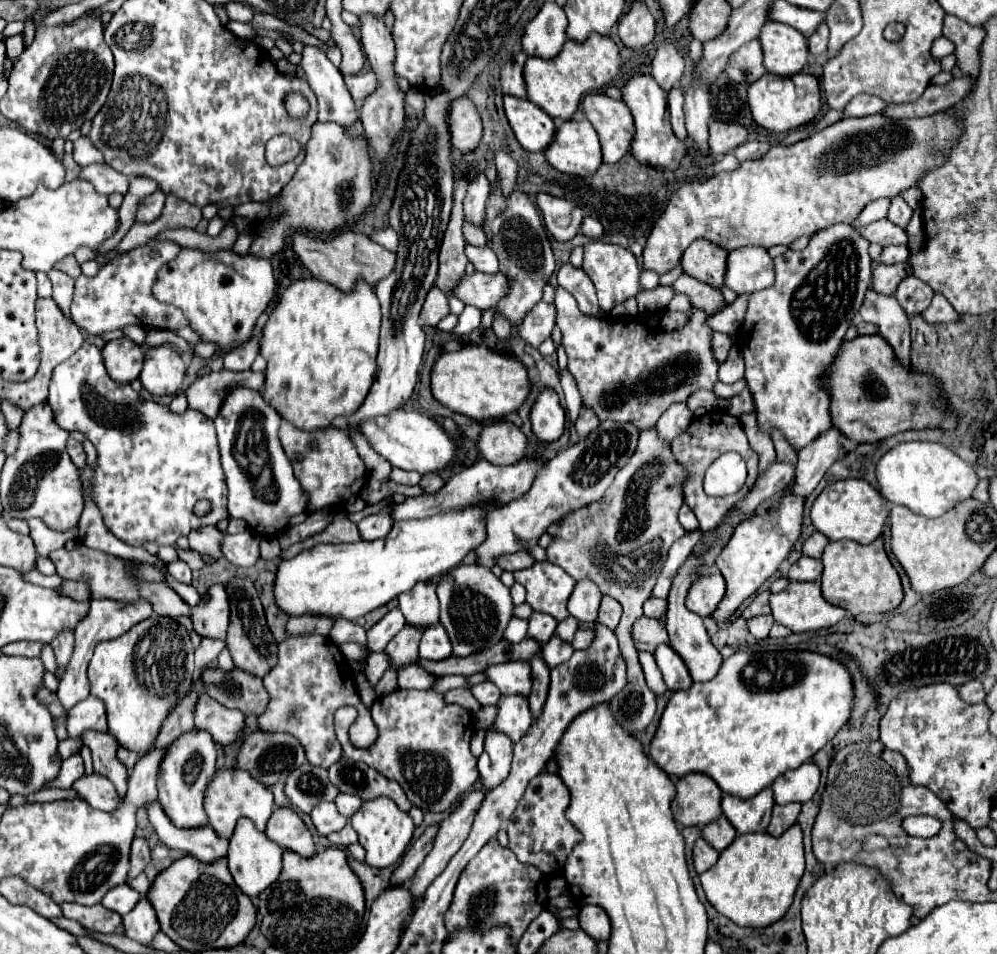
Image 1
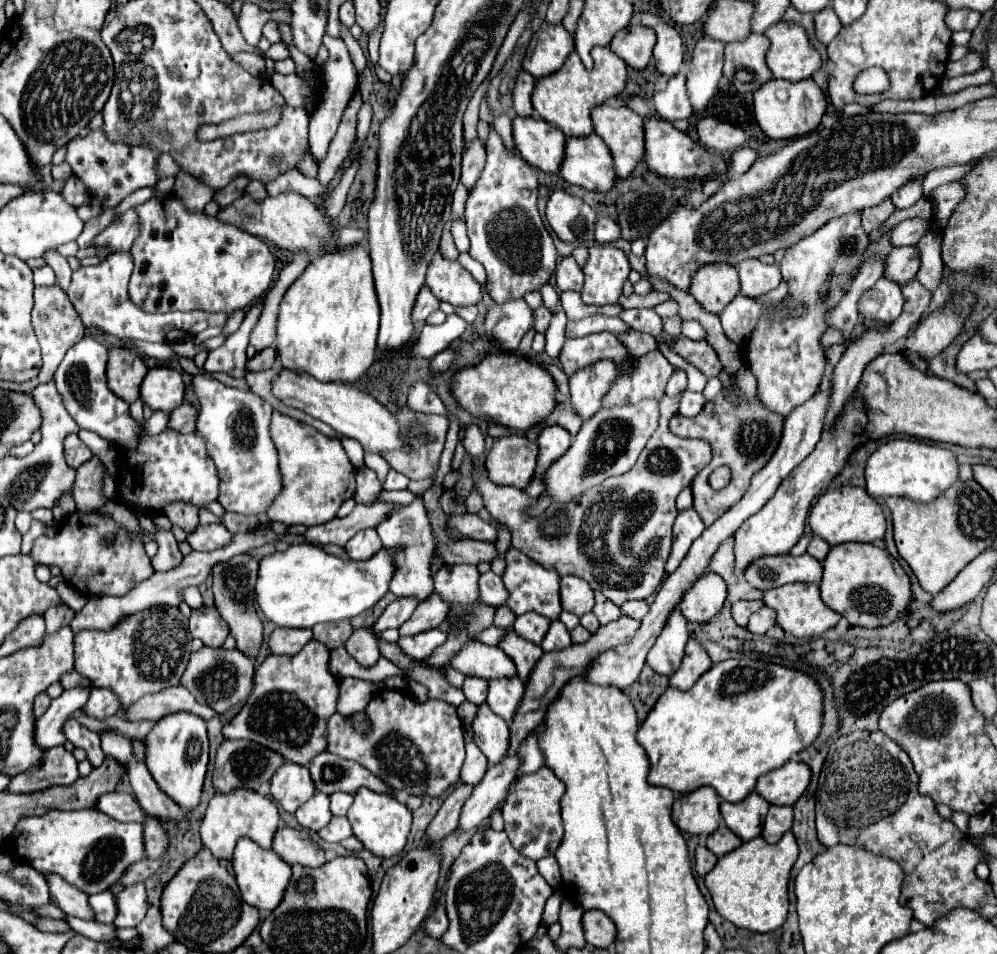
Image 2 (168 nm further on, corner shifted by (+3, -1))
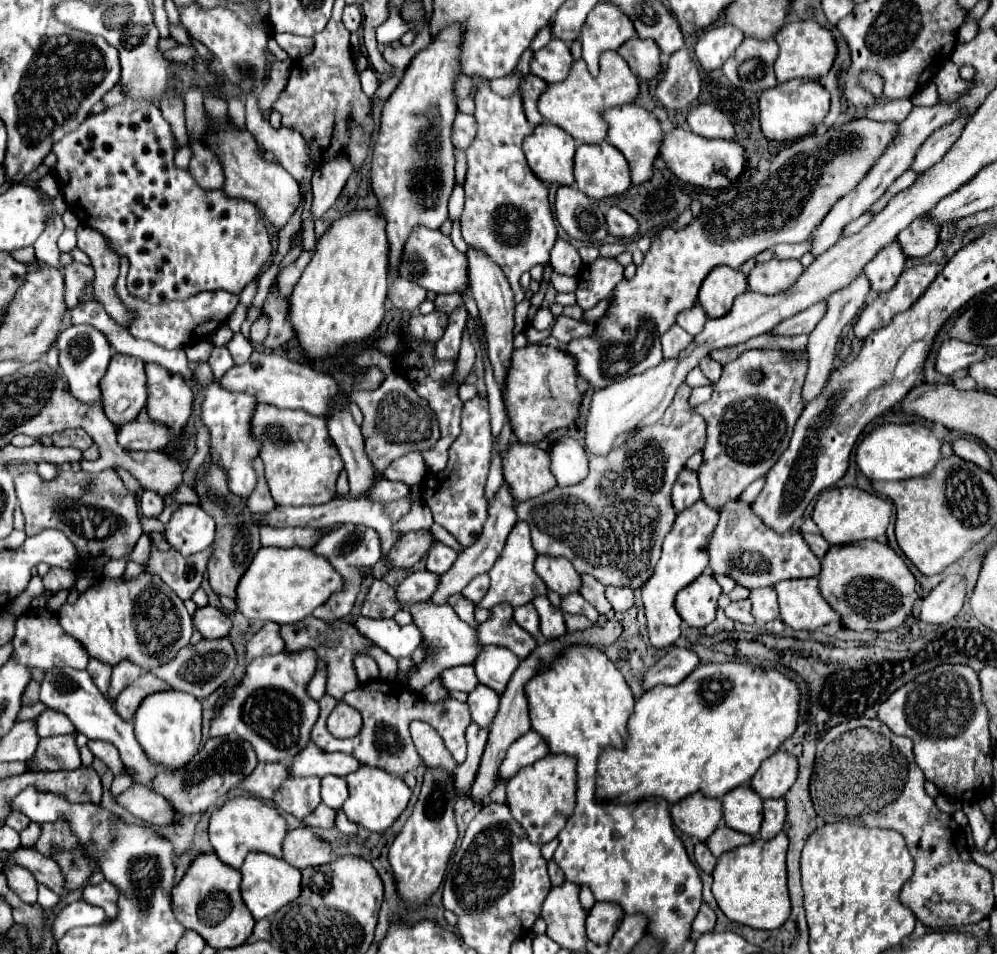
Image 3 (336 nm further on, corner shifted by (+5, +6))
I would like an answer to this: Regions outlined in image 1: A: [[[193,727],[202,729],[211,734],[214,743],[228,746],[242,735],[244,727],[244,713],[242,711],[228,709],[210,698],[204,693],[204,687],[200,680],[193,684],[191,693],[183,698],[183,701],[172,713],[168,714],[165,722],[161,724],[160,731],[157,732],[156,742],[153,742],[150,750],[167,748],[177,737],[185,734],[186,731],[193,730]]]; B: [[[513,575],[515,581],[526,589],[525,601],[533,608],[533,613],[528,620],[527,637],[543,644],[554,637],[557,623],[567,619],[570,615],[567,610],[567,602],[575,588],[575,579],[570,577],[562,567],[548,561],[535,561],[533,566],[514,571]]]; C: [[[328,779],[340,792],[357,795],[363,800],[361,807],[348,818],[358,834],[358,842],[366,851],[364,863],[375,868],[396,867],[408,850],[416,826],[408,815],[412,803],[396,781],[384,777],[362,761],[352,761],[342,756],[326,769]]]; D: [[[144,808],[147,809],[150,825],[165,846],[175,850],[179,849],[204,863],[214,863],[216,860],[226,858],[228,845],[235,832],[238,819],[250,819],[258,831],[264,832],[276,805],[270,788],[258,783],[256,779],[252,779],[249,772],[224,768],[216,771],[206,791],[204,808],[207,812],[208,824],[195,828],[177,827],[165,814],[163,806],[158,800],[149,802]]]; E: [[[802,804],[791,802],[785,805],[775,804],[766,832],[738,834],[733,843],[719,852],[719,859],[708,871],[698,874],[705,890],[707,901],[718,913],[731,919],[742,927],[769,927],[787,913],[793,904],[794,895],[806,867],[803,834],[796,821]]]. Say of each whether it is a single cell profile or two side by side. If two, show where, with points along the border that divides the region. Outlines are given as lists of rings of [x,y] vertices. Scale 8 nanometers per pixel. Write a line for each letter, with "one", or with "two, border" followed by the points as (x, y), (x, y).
A: two, border (203, 692), (197, 697), (193, 709), (194, 726)
B: two, border (533, 611), (547, 612), (558, 621)
C: two, border (363, 800), (375, 797), (388, 797), (406, 812)
D: two, border (208, 823), (218, 835), (229, 840)
E: two, border (795, 824), (789, 826), (778, 836), (766, 832)

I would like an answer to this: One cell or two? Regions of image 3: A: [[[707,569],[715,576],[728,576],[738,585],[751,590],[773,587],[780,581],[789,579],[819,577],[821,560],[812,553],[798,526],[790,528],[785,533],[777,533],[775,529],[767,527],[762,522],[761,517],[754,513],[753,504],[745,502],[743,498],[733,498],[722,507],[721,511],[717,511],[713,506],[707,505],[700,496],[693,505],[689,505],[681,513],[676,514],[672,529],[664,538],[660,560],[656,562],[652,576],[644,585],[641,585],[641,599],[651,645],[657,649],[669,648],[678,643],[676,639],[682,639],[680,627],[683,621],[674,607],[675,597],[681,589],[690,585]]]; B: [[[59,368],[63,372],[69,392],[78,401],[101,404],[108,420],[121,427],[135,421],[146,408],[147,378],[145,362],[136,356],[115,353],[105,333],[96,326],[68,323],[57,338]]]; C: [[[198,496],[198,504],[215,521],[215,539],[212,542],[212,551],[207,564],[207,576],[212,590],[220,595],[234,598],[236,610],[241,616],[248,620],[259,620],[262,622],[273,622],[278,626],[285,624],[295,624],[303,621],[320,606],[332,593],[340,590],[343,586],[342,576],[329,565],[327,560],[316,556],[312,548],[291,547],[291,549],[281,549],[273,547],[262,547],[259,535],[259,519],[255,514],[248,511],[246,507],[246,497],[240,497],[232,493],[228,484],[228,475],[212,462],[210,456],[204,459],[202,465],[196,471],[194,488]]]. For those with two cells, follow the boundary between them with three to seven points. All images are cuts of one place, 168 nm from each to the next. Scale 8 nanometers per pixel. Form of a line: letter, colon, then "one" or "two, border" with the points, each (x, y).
A: two, border (719, 511), (718, 519), (708, 539), (706, 548), (708, 568)
B: two, border (115, 354), (109, 360), (98, 384), (101, 404)
C: two, border (261, 546), (236, 582), (234, 597)

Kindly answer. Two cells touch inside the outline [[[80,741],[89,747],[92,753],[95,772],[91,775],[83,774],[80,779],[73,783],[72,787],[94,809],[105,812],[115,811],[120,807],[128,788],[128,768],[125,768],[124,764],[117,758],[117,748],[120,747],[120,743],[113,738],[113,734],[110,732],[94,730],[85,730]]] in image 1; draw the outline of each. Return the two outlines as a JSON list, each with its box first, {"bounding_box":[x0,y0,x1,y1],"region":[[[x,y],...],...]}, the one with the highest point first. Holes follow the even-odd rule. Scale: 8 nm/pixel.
[{"bounding_box":[80,730,128,796],"region":[[[85,730],[80,741],[89,747],[92,753],[93,769],[95,774],[103,775],[110,779],[117,794],[126,796],[128,788],[128,768],[117,758],[117,748],[120,743],[113,738],[110,732]]]},{"bounding_box":[72,772,123,811],"region":[[[95,772],[91,775],[83,774],[72,787],[91,807],[100,811],[115,811],[123,800],[123,797],[117,794],[113,782]]]}]

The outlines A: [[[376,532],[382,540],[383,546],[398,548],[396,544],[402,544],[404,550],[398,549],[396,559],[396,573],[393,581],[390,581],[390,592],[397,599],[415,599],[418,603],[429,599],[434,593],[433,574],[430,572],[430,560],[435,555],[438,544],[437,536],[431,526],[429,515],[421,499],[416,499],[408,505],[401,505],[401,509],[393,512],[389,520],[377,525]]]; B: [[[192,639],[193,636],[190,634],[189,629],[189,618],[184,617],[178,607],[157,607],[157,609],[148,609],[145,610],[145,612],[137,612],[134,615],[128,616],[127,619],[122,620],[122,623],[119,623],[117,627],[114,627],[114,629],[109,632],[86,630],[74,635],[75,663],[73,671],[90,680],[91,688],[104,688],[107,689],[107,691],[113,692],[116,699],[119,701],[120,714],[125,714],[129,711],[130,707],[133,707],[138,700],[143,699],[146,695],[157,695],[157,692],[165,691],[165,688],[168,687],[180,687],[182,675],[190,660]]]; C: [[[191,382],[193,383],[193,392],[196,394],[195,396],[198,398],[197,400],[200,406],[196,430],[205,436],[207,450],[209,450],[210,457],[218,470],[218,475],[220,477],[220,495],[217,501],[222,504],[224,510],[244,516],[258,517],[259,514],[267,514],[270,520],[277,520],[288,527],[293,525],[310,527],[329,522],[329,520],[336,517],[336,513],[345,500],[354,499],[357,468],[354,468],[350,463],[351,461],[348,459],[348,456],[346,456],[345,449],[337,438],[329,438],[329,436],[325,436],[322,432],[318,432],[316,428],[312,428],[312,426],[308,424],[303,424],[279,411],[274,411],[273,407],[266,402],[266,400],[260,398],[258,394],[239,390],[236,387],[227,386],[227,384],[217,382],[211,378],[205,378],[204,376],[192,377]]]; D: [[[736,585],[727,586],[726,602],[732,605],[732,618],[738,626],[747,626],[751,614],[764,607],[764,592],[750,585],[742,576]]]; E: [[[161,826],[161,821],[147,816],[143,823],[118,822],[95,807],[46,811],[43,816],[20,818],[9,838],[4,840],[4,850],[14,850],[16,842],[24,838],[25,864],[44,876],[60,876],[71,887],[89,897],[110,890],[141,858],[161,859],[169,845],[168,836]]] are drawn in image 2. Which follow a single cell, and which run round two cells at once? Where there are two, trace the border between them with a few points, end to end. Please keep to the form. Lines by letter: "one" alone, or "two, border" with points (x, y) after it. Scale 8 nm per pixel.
A: one
B: one
C: two, border (273, 410), (270, 417), (269, 431), (277, 451), (283, 488), (270, 504), (267, 513)
D: two, border (762, 599), (740, 599), (732, 605)
E: two, border (143, 823), (142, 840), (143, 857)

